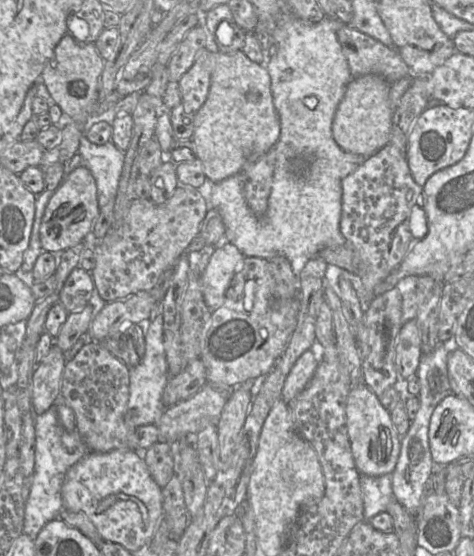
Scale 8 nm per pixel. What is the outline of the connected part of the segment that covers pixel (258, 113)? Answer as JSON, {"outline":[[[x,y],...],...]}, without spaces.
{"outline":[[[242,51],[231,53],[213,52],[213,71],[211,73],[211,81],[209,93],[206,101],[201,108],[194,114],[194,132],[191,140],[196,147],[197,159],[203,164],[206,178],[212,183],[218,183],[230,176],[242,172],[248,165],[251,165],[267,153],[278,141],[280,134],[280,121],[273,103],[271,92],[271,78],[266,68],[260,64],[251,61]]]}

